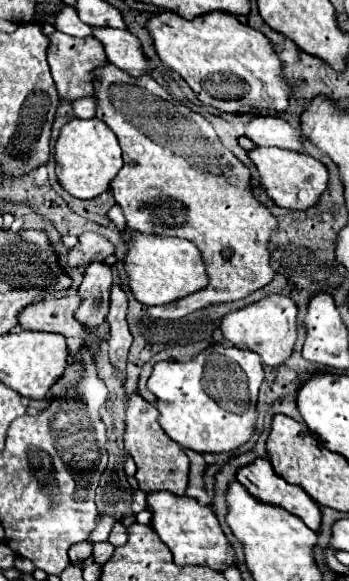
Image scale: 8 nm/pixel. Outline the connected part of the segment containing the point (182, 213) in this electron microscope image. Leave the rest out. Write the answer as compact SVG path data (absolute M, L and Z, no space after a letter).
M106 64L104 68L96 70L94 98L102 104L98 118L114 130L120 140L120 148L124 150L124 166L112 180L112 194L116 198L116 204L124 212L126 226L132 232L140 234L146 232L190 240L202 252L202 260L210 278L210 284L204 292L194 292L192 296L186 296L184 300L174 300L166 306L146 308L146 318L184 318L212 304L246 298L248 294L270 284L274 280L274 270L270 266L268 246L272 234L278 228L278 220L252 192L252 170L220 142L212 124L204 116L192 112L188 106L178 104L154 78L132 78L126 72L118 70L114 64Z

